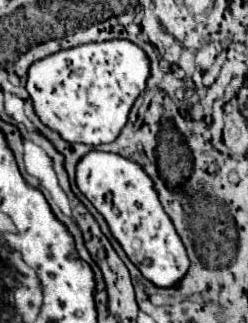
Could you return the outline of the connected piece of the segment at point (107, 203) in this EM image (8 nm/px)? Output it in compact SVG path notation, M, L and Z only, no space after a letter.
M91 150L75 168L75 182L85 198L97 208L97 212L109 224L111 234L125 250L127 258L141 270L141 274L155 286L175 286L189 268L189 258L179 240L173 222L165 214L157 192L153 190L151 178L143 168L119 154Z

